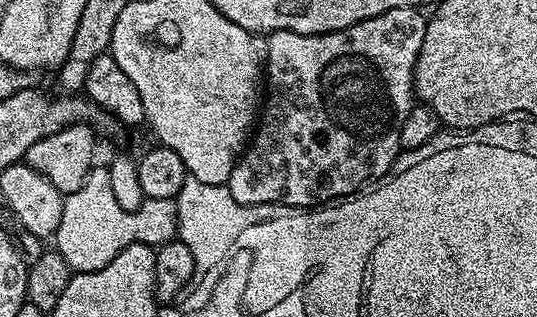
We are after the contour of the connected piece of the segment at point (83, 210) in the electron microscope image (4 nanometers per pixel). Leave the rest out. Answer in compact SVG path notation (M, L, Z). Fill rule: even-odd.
M98 164L76 192L65 195L64 212L52 242L71 271L87 274L107 266L121 250L128 248L128 244L143 242L145 246L157 248L171 241L177 232L178 204L175 199L146 198L135 211L124 211L112 194L107 167Z

